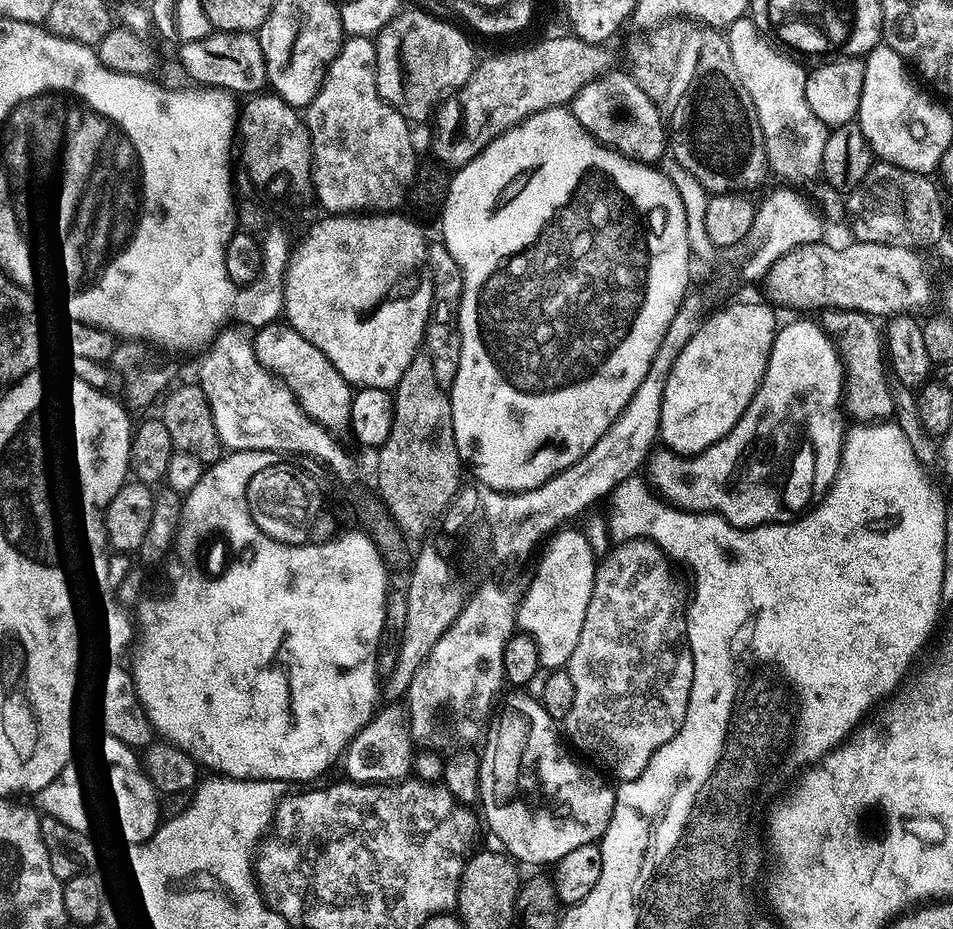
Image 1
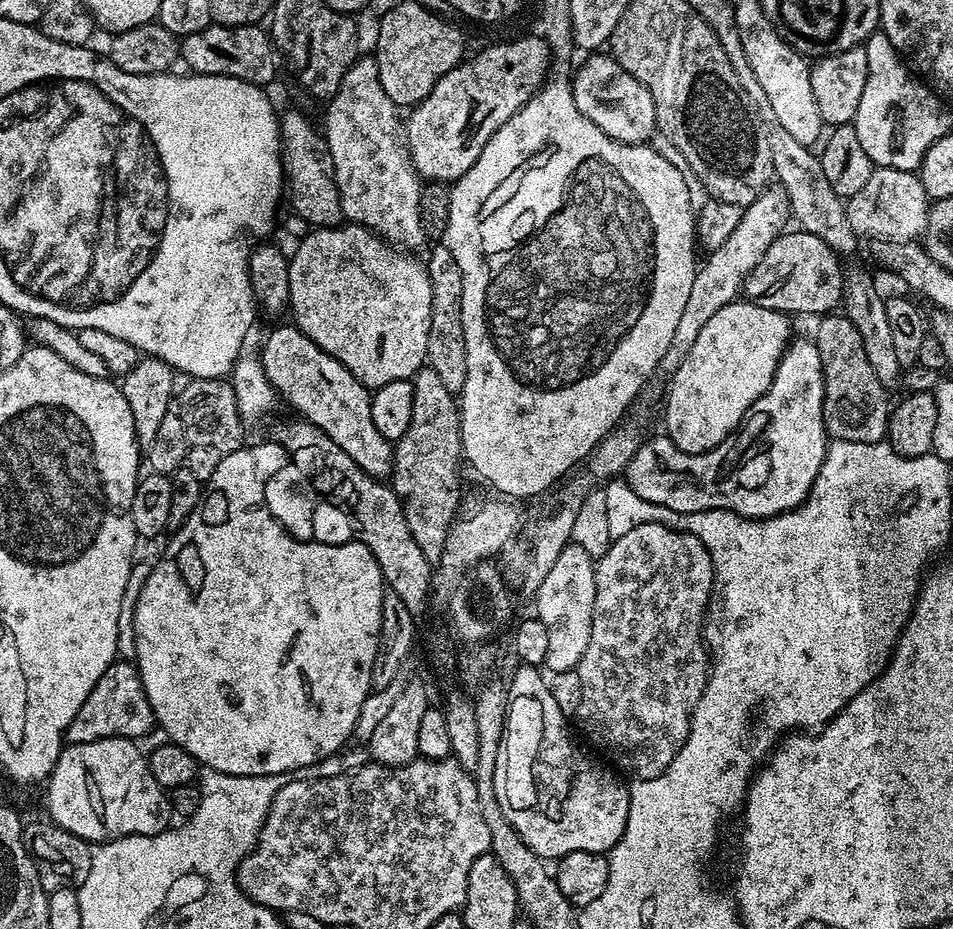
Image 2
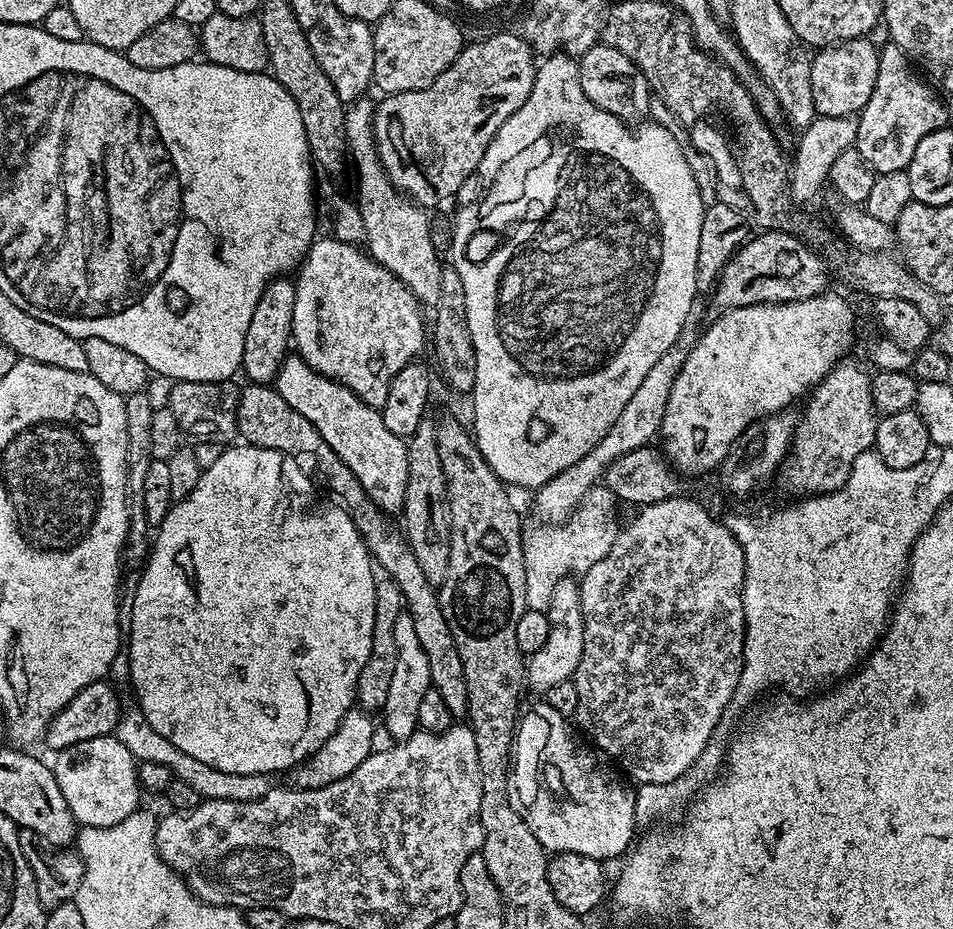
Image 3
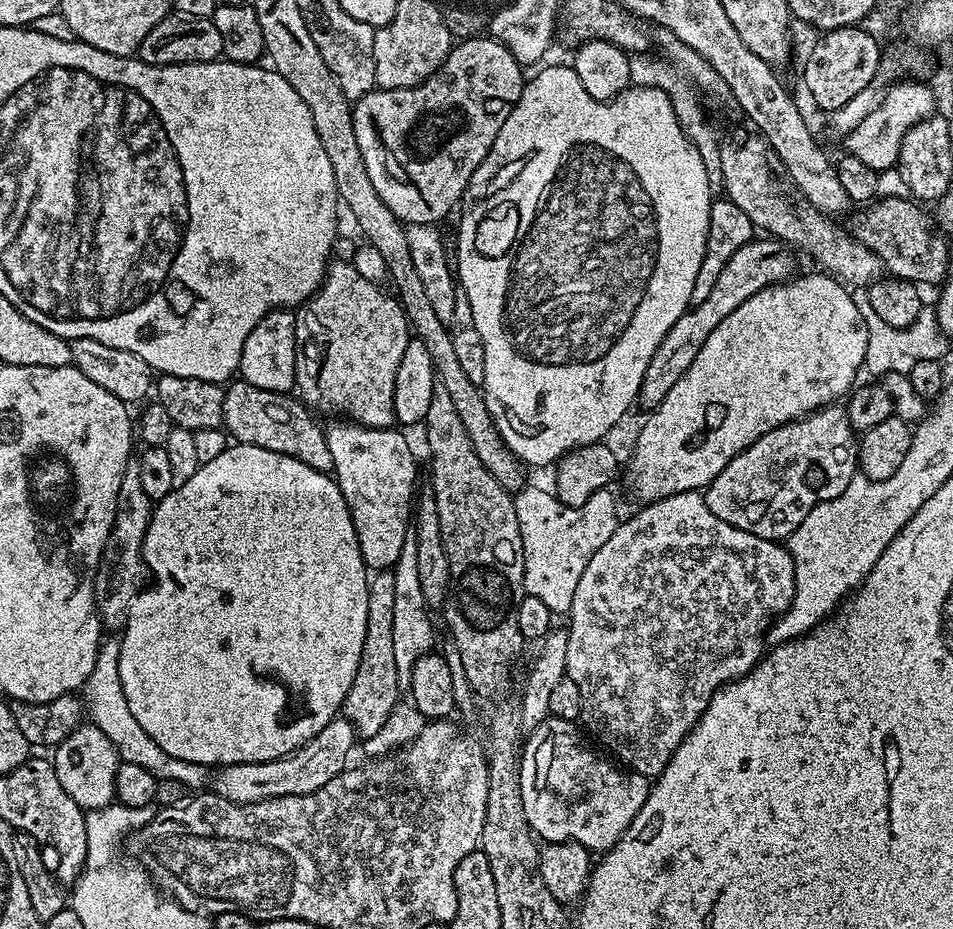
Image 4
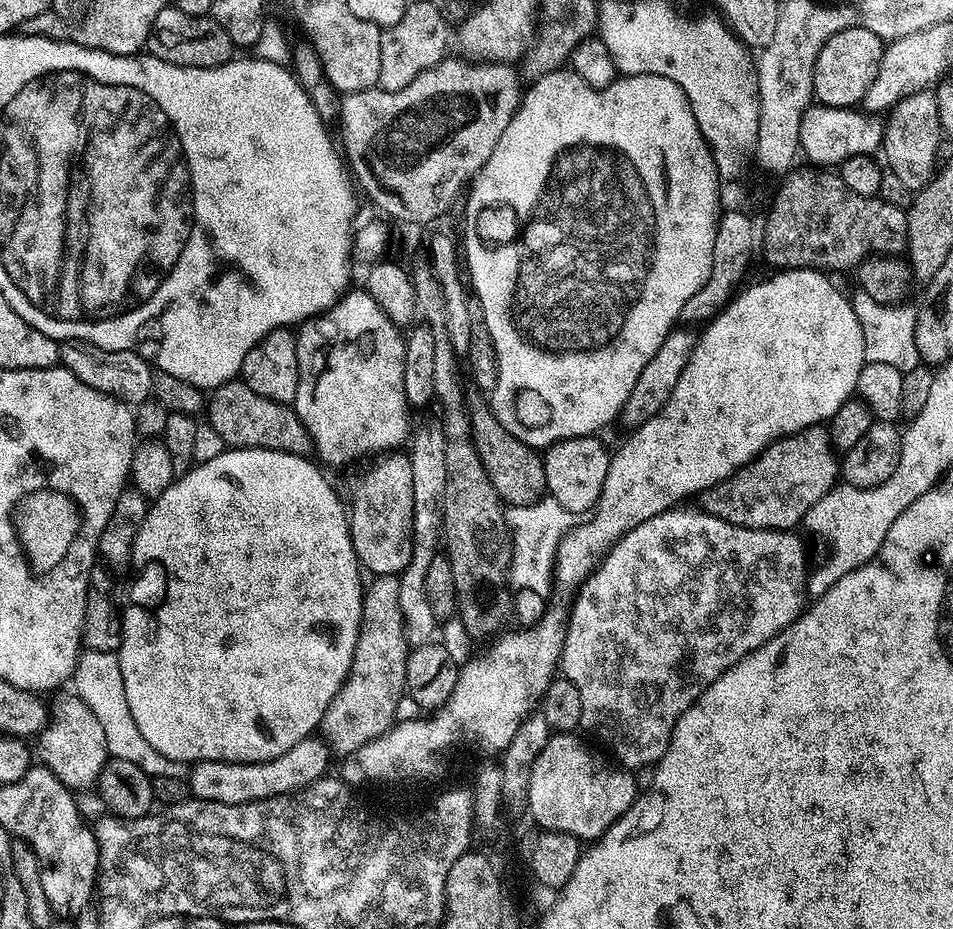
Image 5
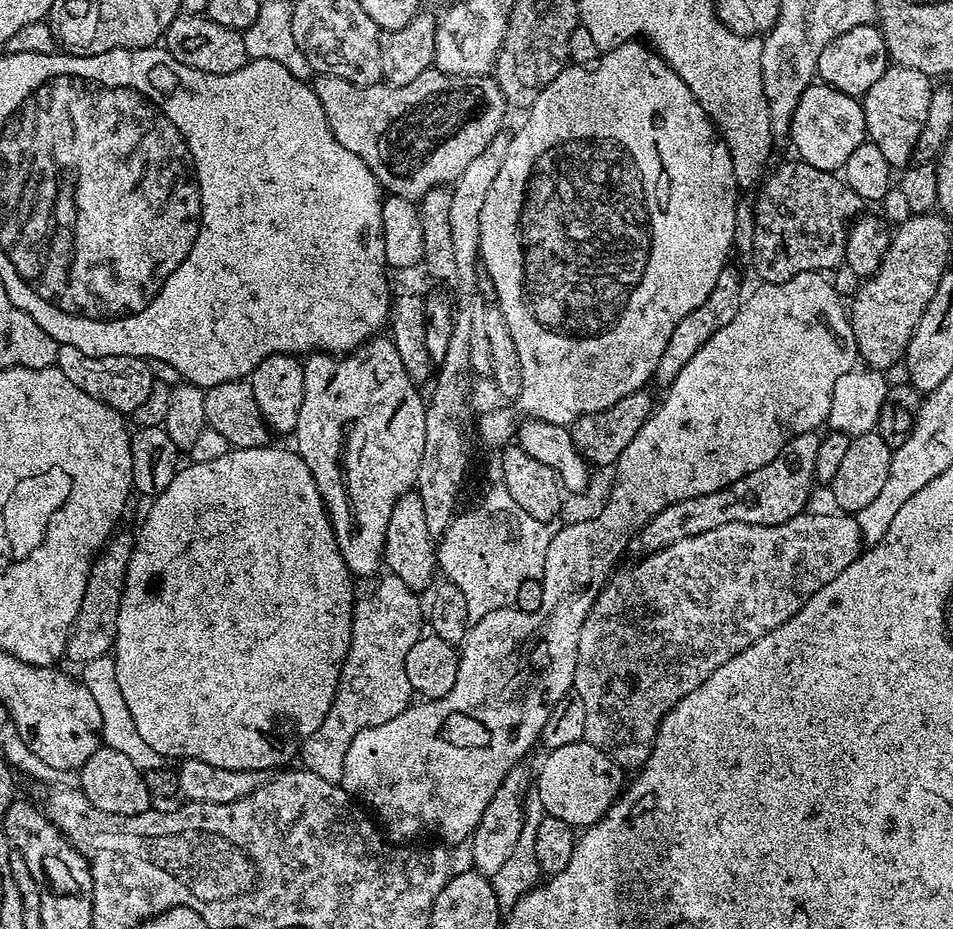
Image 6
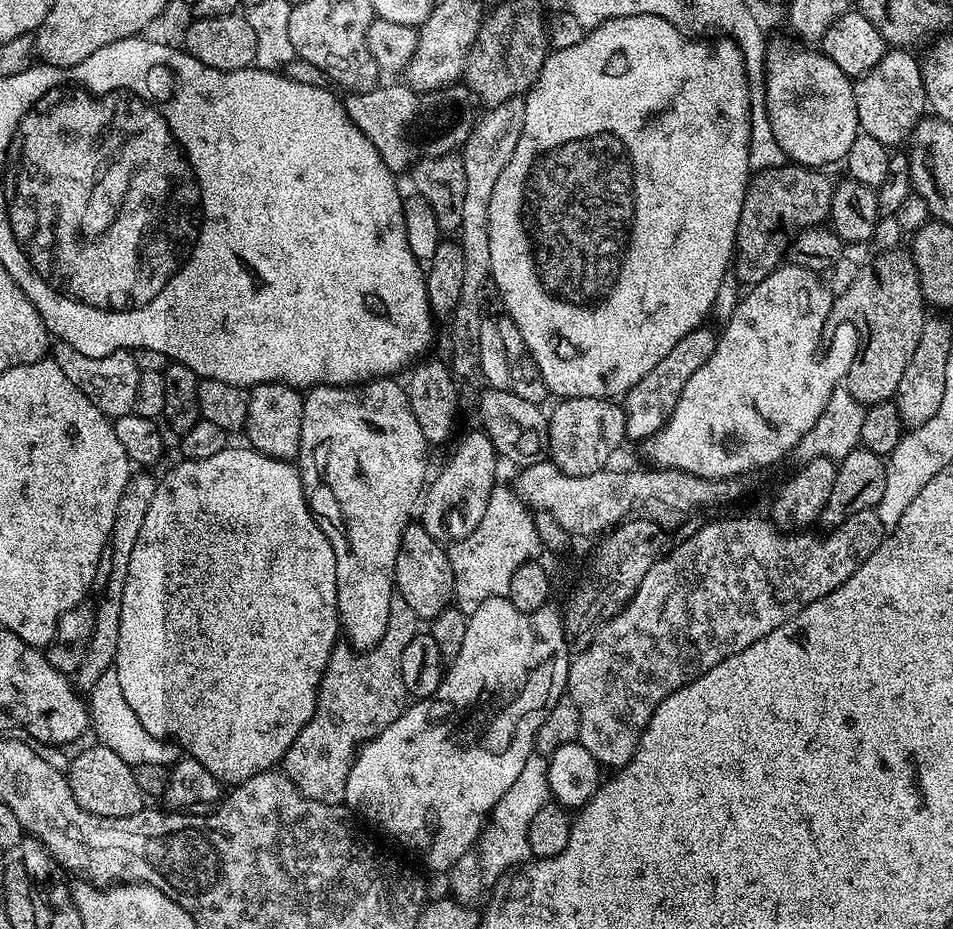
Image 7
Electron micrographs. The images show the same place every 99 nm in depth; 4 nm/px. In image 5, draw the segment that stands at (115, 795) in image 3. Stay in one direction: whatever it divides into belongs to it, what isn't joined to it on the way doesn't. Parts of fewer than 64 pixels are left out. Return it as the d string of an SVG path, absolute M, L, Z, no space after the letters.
M74 694L60 696L50 704L50 719L39 733L40 756L43 767L52 771L69 790L88 788L100 779L100 772L108 763L108 747L102 735L102 725L90 711L90 706Z

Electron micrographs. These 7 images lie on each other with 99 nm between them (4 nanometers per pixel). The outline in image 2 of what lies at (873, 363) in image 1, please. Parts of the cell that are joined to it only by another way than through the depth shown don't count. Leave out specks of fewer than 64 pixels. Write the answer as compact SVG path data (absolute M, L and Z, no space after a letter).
M828 314L821 320L824 321L816 328L814 343L818 346L818 354L824 363L824 411L826 413L828 435L832 440L849 440L850 442L862 442L863 444L871 444L873 446L879 445L879 440L883 441L888 435L888 418L890 415L890 403L888 404L889 393L882 386L882 382L878 382L878 374L874 374L874 369L870 367L870 361L866 359L866 346L862 346L862 334L858 334L854 322L850 322L847 316L843 314Z

